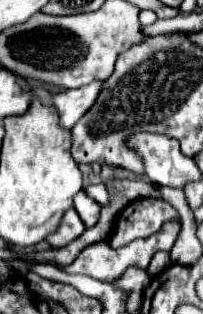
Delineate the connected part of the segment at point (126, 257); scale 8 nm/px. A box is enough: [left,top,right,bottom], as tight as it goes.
[62,222,180,282]

